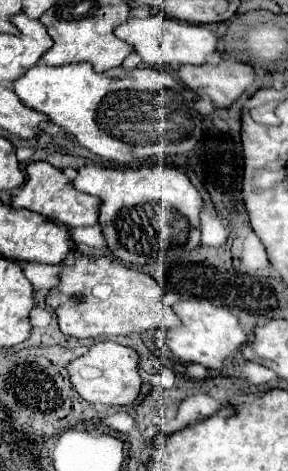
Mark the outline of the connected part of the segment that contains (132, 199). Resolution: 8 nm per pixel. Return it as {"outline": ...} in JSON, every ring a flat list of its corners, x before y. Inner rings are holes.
{"outline":[[90,164,90,166,82,166,78,170,78,176,72,180,72,186,78,188,80,192,88,192,92,196,98,196,100,198,100,206,98,206,98,224,102,226,102,234,104,234,104,240,106,240,106,246,108,250,120,258,122,262,126,264,134,264,134,266,144,266,144,264,154,264,156,262,156,256,166,256,166,254,182,254,186,250,192,250,200,244,200,208,202,208,202,196,200,192,192,186,192,182,188,180,188,176,178,170,176,166,138,166,138,168,104,168,104,166,96,166,96,164],[148,204,156,204,156,216,150,216,150,210,144,210]]}

